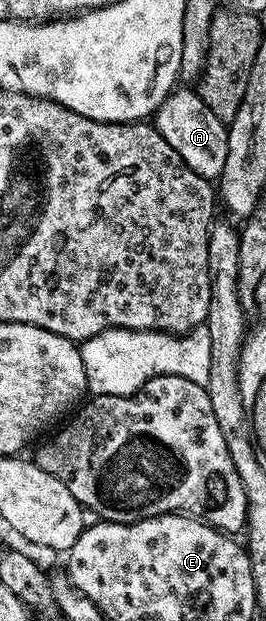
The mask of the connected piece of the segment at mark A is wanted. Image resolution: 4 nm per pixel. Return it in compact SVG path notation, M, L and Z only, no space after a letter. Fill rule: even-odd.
M183 89L187 91L172 90L167 100L159 106L153 116L153 125L173 145L173 149L201 177L212 181L218 180L225 169L225 153L229 153L227 140L227 124L222 123L213 113L207 110L205 101L200 97L198 90Z

